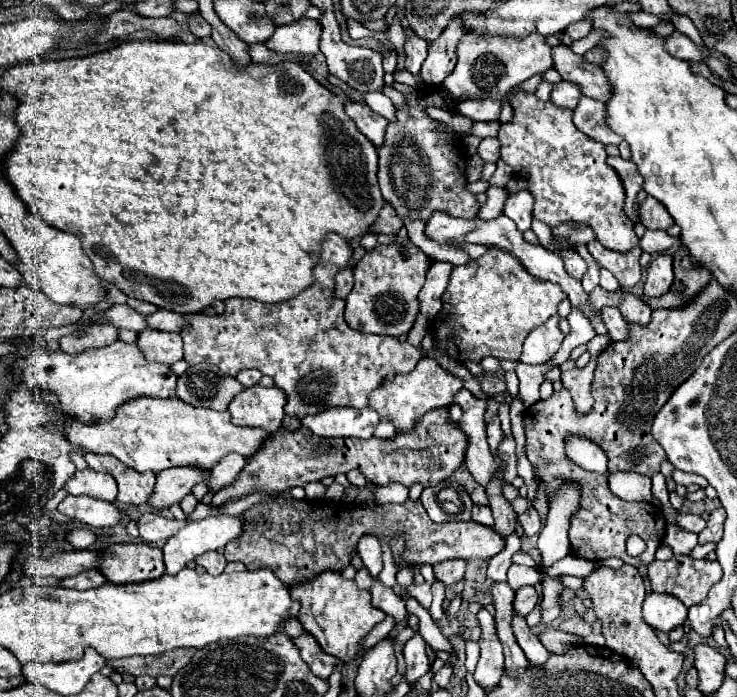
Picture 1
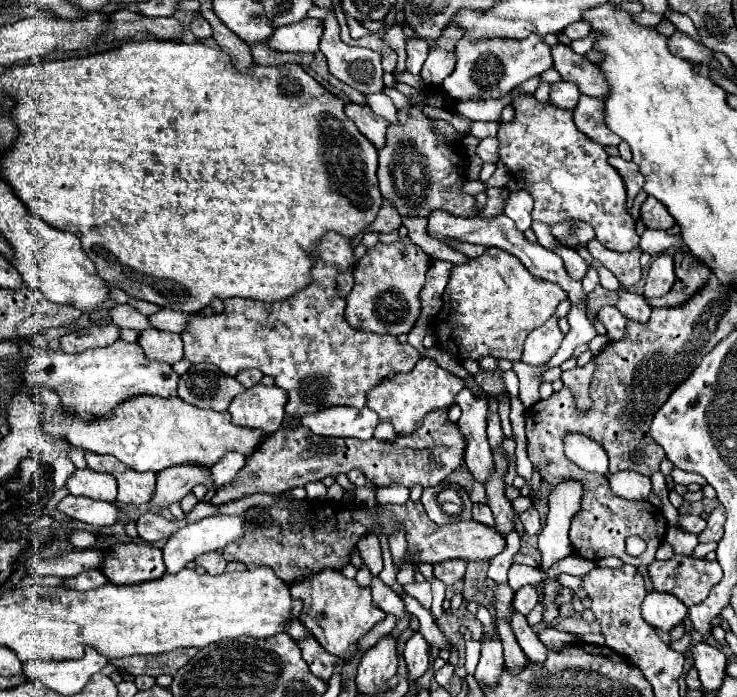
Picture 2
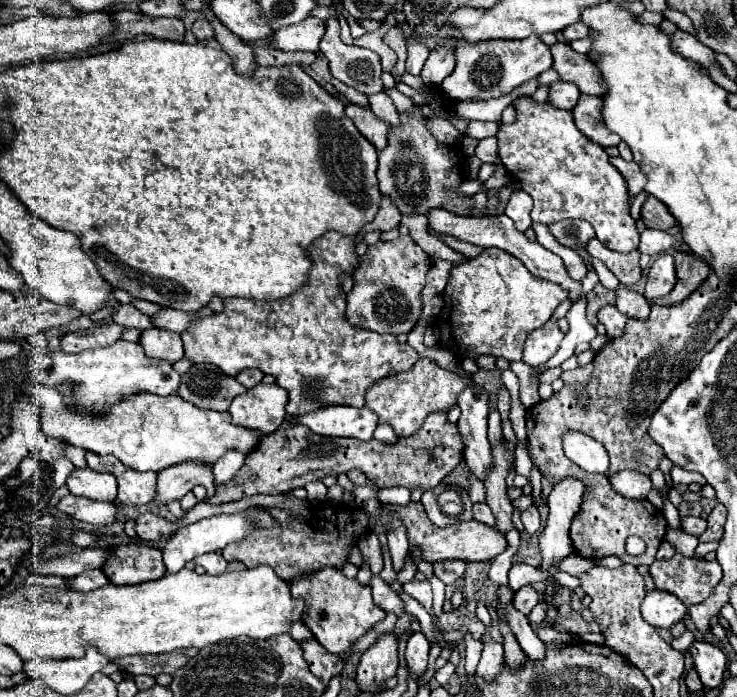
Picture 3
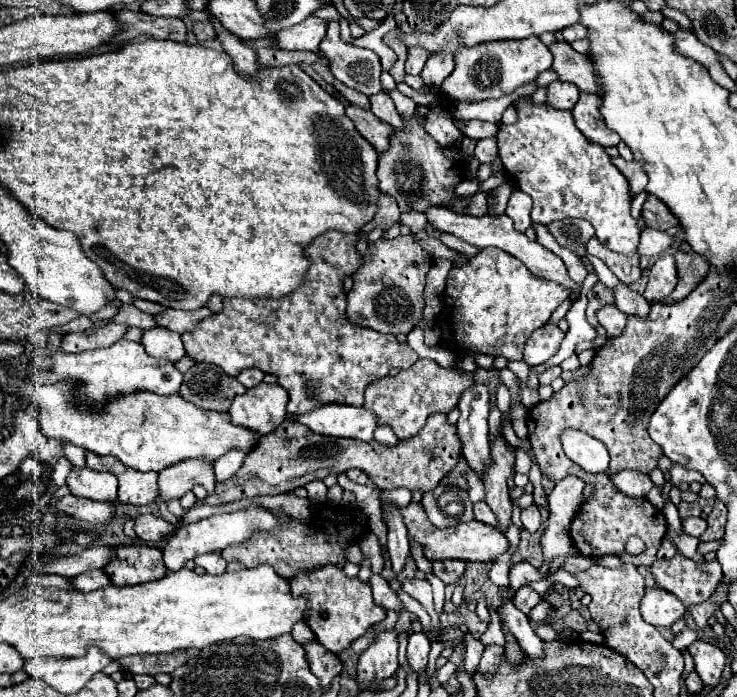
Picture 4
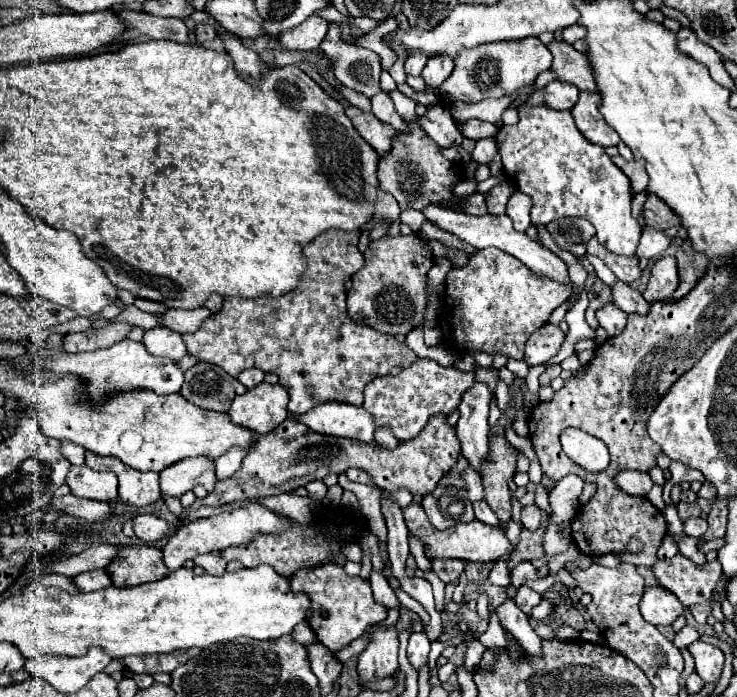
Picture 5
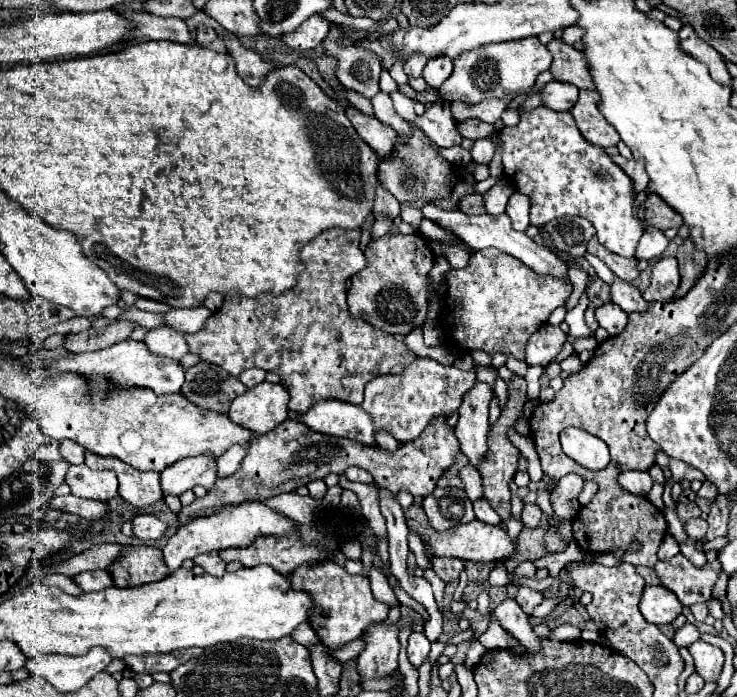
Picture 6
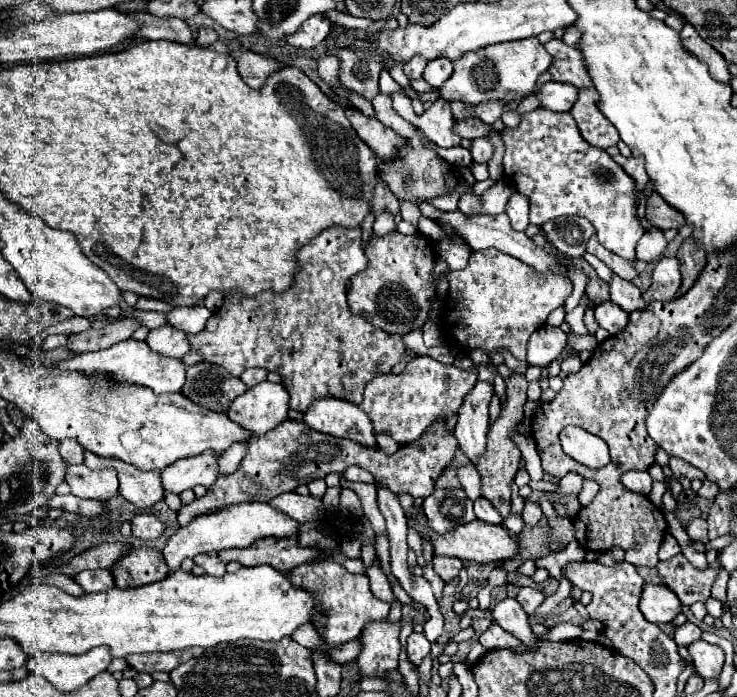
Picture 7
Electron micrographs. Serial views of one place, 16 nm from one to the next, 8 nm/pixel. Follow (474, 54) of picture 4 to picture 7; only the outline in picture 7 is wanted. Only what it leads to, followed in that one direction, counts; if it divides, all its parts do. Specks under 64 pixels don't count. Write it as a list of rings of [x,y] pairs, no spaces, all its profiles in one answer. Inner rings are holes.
[[[538,38],[514,40],[512,44],[492,44],[472,52],[466,52],[454,62],[452,76],[442,84],[440,96],[448,102],[460,100],[464,104],[480,104],[484,100],[518,100],[528,96],[536,88],[536,80],[552,64],[552,56],[538,42]]]

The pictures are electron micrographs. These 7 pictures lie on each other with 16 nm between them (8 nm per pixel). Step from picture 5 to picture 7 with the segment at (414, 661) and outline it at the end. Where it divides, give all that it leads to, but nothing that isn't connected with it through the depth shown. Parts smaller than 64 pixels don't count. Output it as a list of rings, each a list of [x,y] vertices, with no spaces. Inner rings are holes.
[[[412,632],[408,636],[408,660],[414,664],[414,666],[420,666],[422,660],[430,654],[430,642],[426,640],[424,634],[420,632]]]

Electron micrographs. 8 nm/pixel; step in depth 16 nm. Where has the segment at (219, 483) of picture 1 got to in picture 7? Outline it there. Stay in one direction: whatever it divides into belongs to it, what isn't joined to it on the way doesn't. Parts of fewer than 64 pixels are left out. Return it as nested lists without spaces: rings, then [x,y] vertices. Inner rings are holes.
[[[232,444],[232,448],[224,456],[220,456],[220,460],[218,460],[218,476],[236,472],[236,468],[240,466],[244,456],[246,456],[244,444]]]

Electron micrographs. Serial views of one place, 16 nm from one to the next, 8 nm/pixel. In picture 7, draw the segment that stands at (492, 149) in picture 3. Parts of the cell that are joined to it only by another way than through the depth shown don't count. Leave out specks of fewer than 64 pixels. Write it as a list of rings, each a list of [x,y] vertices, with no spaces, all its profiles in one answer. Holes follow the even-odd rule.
[[[480,138],[480,140],[474,140],[470,152],[472,152],[474,162],[482,162],[482,164],[486,164],[486,162],[492,158],[492,154],[494,154],[494,146],[490,144],[490,140]]]

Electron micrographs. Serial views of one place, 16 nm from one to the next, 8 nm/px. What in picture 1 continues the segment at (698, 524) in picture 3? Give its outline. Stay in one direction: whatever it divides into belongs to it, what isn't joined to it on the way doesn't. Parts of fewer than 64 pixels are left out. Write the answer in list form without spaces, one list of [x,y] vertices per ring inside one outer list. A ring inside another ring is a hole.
[[[676,514],[676,524],[682,526],[684,530],[690,530],[690,532],[696,532],[700,534],[706,526],[706,520],[700,518],[700,516],[694,516],[694,514]]]

